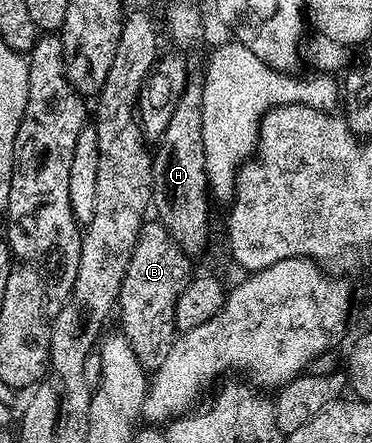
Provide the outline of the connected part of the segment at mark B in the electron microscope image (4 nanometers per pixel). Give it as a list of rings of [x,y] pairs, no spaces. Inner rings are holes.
[[[159,220],[144,223],[130,255],[125,277],[122,279],[118,300],[122,336],[130,343],[130,351],[138,355],[138,363],[145,371],[154,371],[166,363],[172,344],[176,342],[176,301],[194,276],[189,254],[183,253],[178,243]]]

